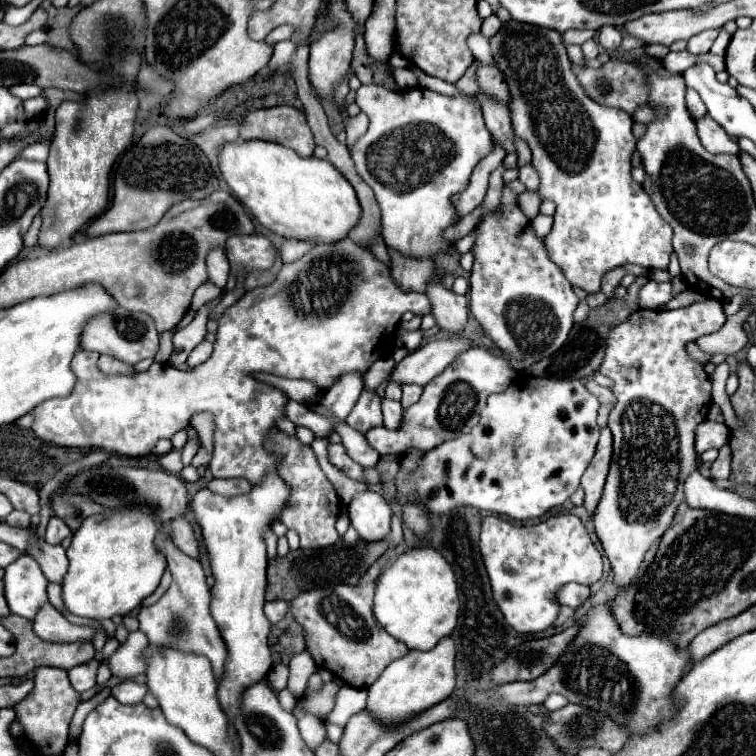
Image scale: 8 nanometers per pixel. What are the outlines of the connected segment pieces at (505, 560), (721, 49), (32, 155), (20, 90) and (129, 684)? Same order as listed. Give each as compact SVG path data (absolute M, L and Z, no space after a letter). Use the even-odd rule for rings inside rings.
M575 514L553 516L541 524L517 526L497 516L481 522L481 554L491 578L493 598L507 624L519 634L553 628L559 616L557 592L569 582L591 586L603 576L603 558Z
M721 28L721 30L719 30L717 40L715 40L713 48L711 48L711 52L713 52L713 54L723 56L723 54L725 54L725 48L727 48L727 44L729 44L729 40L731 40L731 34L729 34L725 28Z
M35 144L35 146L29 146L27 150L23 150L21 156L27 158L27 160L41 160L41 162L45 162L47 156L49 156L49 144Z
M15 84L15 86L9 86L9 92L13 96L17 96L19 100L29 100L29 98L39 96L41 88L35 86L35 84Z
M125 680L125 682L117 684L115 688L111 688L111 694L123 704L139 704L139 702L143 702L143 698L147 694L147 686L133 682L133 680Z

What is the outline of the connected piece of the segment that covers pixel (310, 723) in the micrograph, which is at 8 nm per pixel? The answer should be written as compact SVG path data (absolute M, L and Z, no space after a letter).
M297 700L297 708L295 708L295 718L299 720L299 730L301 730L301 736L305 740L305 744L315 750L315 746L321 746L323 740L327 738L325 736L325 722L321 718L315 718L307 712L303 712L303 706L301 706L301 700Z

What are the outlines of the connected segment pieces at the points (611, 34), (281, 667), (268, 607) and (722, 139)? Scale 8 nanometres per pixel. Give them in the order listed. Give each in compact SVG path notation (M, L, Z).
M603 26L603 28L599 28L599 32L597 32L597 40L599 40L599 44L601 44L607 52L613 52L613 50L617 50L619 44L621 44L621 32L619 32L617 28Z
M283 662L274 665L267 675L269 685L276 691L284 689L287 686L289 677L289 667Z
M273 600L273 602L267 602L267 604L265 604L265 616L267 616L267 620L271 622L271 632L273 632L273 634L279 632L279 630L277 630L277 624L285 618L287 608L289 608L289 604L283 602L283 600Z
M709 114L697 120L697 128L703 146L711 150L711 154L739 154L737 142Z

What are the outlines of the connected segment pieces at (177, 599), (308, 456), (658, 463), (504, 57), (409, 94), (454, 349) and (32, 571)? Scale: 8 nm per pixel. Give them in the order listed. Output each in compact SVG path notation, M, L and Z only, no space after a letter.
M165 528L159 530L159 534L155 538L155 546L157 546L159 552L165 554L165 558L169 562L169 570L173 574L173 584L157 604L141 608L141 612L137 616L139 628L147 634L149 644L153 644L153 646L171 646L171 648L177 648L177 650L187 650L187 652L207 656L213 664L215 676L221 678L227 650L225 650L225 644L221 642L223 638L217 630L217 624L215 624L215 620L211 618L211 612L209 612L211 592L209 592L209 586L205 584L201 562L183 554L171 542Z
M275 430L271 434L271 440L267 442L267 448L279 454L279 474L291 488L289 502L285 508L279 512L277 520L285 524L289 530L295 530L301 540L303 550L319 550L319 548L329 548L339 540L339 534L335 530L335 520L341 512L341 502L339 496L335 494L331 482L323 474L323 470L317 464L317 458L311 450L311 446L301 444L297 438L287 436L285 432Z
M705 298L677 310L637 310L623 324L615 326L607 338L607 350L599 372L615 382L613 394L617 396L617 404L609 414L609 428L613 432L613 460L603 496L591 520L613 566L615 584L619 588L625 588L635 580L645 552L663 536L679 502L685 500L683 484L697 466L693 444L695 428L705 420L711 404L711 380L703 366L689 358L685 346L687 342L695 342L699 336L719 330L725 320L723 304L715 298Z
M509 20L491 38L491 52L495 66L509 84L513 134L525 140L533 150L533 166L541 176L537 192L543 200L553 200L557 204L553 228L545 238L549 258L565 272L573 286L581 286L585 292L599 292L605 272L623 264L639 264L651 270L667 268L673 252L671 226L659 218L651 198L631 176L631 154L635 150L631 116L625 110L609 108L589 98L573 74L561 34L555 30Z
M379 84L361 86L355 102L369 116L369 130L357 140L351 156L359 176L373 188L381 208L381 236L389 248L413 258L435 258L451 244L443 240L443 230L457 220L451 198L467 188L473 168L491 152L493 140L485 128L481 108L463 96L443 96L433 90L413 88L391 92Z
M451 336L441 340L429 340L427 344L419 346L415 352L409 352L391 372L391 378L399 384L419 384L425 386L435 378L439 372L443 372L445 366L449 366L459 354L473 348L475 342L465 336Z
M27 554L5 568L3 584L11 614L31 620L35 618L39 606L47 602L47 578L43 576L39 564Z

